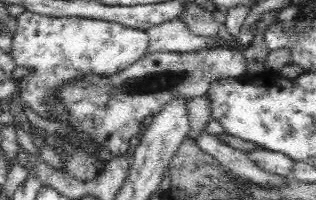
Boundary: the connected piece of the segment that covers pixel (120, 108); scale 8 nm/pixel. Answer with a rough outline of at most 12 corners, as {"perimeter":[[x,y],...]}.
{"perimeter":[[233,48],[144,55],[58,96],[118,157],[142,119],[248,73]]}

